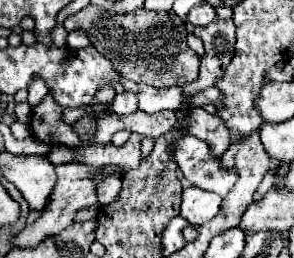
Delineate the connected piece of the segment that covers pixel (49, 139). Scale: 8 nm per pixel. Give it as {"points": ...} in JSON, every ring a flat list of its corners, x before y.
{"points":[[47,94,37,106,33,106,31,114,31,134,35,140,45,144,65,144,75,146,79,142,79,134,73,124,63,122,63,108,55,102,53,94]]}

